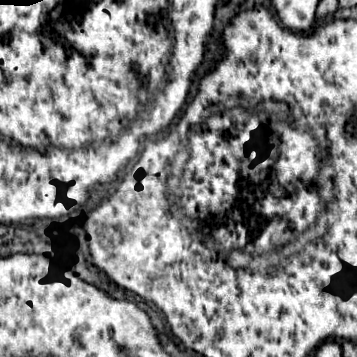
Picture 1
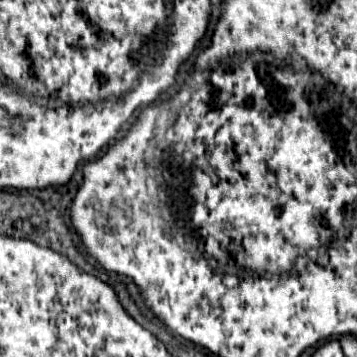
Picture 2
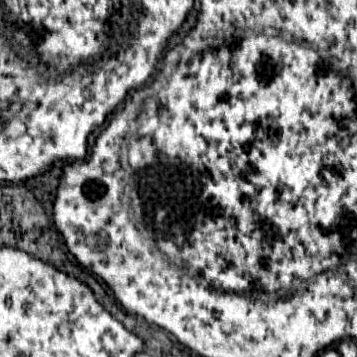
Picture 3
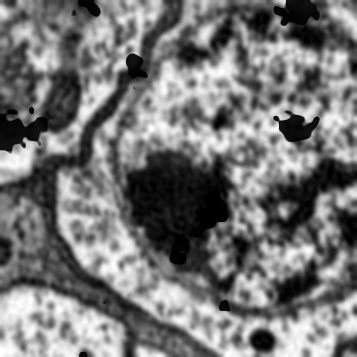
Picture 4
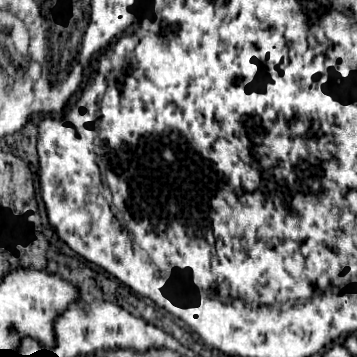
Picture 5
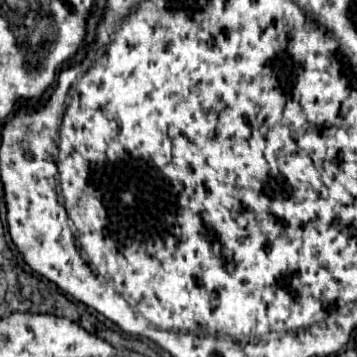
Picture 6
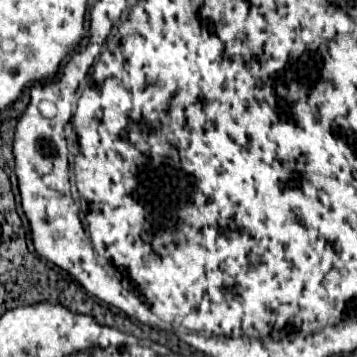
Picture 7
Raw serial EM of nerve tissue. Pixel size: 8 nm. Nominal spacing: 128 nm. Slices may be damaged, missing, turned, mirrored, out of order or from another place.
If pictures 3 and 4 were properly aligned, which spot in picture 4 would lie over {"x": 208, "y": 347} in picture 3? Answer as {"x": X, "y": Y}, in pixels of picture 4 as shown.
{"x": 231, "y": 347}

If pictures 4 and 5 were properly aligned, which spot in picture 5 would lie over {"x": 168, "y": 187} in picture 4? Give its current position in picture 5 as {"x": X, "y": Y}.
{"x": 163, "y": 162}

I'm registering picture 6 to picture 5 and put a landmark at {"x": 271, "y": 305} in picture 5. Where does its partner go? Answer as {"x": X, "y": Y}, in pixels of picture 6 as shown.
{"x": 241, "y": 331}

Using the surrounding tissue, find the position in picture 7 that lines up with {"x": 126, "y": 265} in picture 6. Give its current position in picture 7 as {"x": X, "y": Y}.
{"x": 148, "y": 262}

